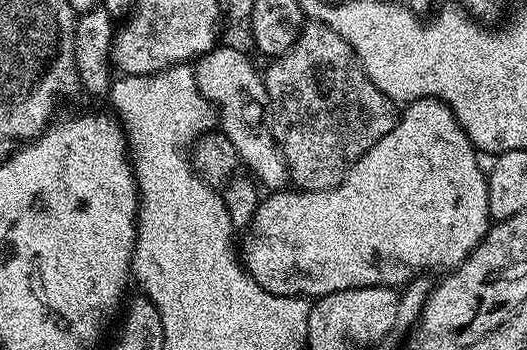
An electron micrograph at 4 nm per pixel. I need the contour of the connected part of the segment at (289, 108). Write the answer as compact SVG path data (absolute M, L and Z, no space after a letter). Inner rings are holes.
M308 22L303 32L295 38L295 43L283 55L276 55L265 67L263 80L267 90L267 101L273 111L273 134L287 163L290 182L300 191L324 191L333 189L351 171L351 167L385 133L395 128L397 107L377 89L363 74L355 50L333 29L323 23Z

